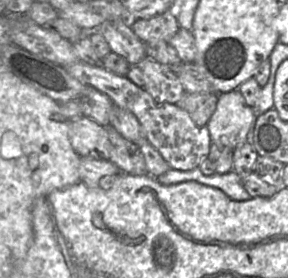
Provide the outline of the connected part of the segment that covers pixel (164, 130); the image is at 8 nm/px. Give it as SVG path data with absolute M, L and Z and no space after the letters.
M78 61L64 68L82 84L106 94L115 106L133 113L141 125L144 138L161 154L170 168L190 171L207 158L212 143L207 126L196 125L188 112L176 104L155 101L146 90L136 86L127 77L119 76L102 65L93 66Z

